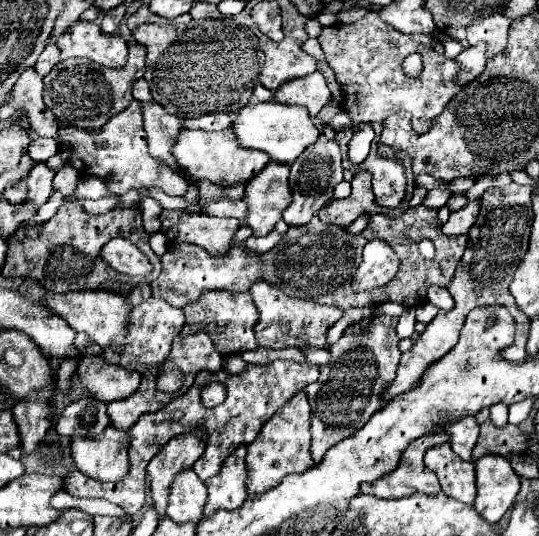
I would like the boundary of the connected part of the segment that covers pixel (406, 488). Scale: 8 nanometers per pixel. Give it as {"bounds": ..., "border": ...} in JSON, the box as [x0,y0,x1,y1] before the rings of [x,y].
{"bounds":[359,432,449,498],"border":[[[435,432],[435,436],[421,436],[407,448],[407,452],[403,452],[399,466],[393,472],[389,472],[389,476],[381,476],[373,484],[361,484],[359,492],[373,494],[377,498],[403,498],[415,492],[439,494],[441,484],[435,472],[425,468],[423,456],[427,448],[435,444],[443,444],[447,440],[449,440],[449,434],[445,432]]]}

